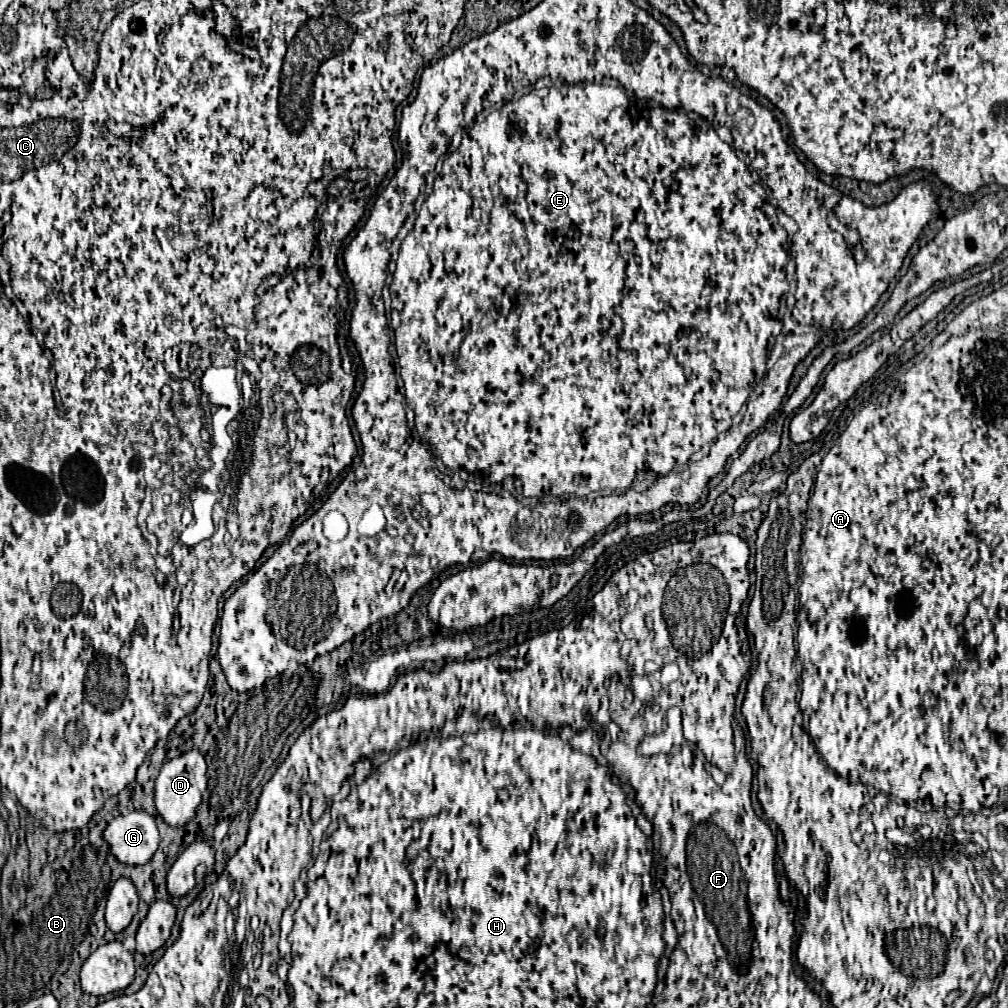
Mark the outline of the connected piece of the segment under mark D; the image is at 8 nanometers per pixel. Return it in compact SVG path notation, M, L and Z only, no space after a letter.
M189 750L179 758L163 764L159 776L155 778L155 806L161 818L169 826L183 826L195 818L197 806L201 804L201 792L207 788L207 764L199 750Z

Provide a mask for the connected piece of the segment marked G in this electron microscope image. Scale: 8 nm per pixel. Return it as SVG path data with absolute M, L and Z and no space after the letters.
M143 810L111 818L103 830L109 852L123 864L147 864L159 846L159 832L153 816Z

